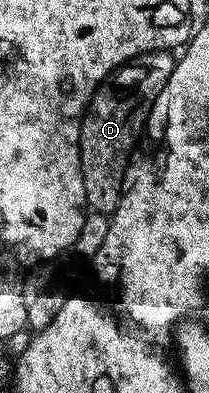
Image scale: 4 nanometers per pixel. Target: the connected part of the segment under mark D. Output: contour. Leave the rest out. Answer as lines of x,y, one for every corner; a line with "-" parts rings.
170,51
137,56
123,67
115,69
99,85
95,97
88,104
79,131
79,168
83,172
87,208
90,211
110,214
119,205
132,163
131,151
144,135
149,114
161,90
165,90
169,74
173,74
175,61
176,57

